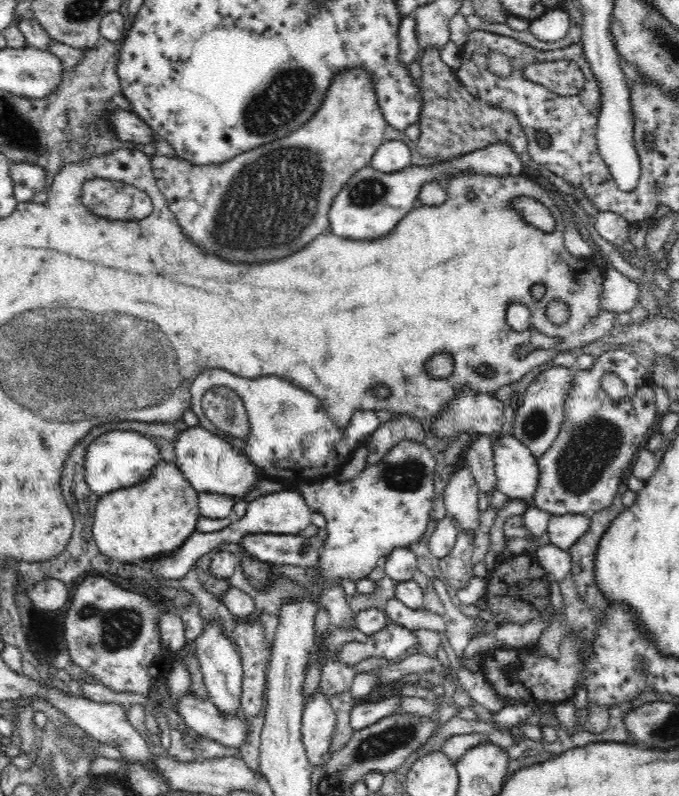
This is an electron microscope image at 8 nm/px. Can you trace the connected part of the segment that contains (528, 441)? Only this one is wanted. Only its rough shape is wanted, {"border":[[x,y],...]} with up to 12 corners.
{"border":[[571,369],[542,371],[514,412],[510,435],[542,456],[565,419]]}

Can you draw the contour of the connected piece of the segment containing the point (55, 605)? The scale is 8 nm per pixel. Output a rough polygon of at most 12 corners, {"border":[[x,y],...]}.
{"border":[[46,578],[27,585],[32,606],[60,610],[68,602],[68,587]]}

